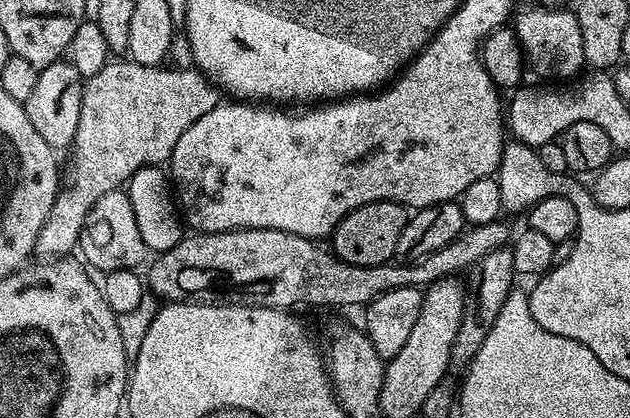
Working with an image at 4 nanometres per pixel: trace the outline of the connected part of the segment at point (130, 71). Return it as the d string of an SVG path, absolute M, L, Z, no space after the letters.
M111 59L97 75L84 80L81 119L77 121L77 135L69 149L75 160L71 178L68 181L66 178L55 196L45 227L37 235L36 258L63 259L74 254L86 217L97 199L107 192L122 190L138 169L170 162L177 139L201 115L209 115L213 107L221 104L220 90L198 69L167 68L142 65L130 59Z

